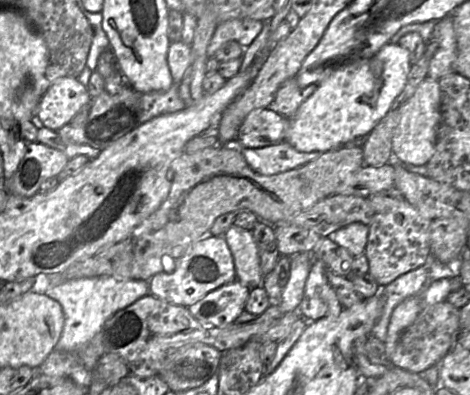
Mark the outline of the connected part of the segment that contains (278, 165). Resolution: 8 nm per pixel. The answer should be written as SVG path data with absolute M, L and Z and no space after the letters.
M287 141L258 148L241 148L241 152L253 171L267 176L301 167L322 154L318 151L300 152Z

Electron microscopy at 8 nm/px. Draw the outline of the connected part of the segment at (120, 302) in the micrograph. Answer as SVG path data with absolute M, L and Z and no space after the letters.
M102 276L68 280L47 288L45 294L59 302L65 316L61 337L54 349L73 350L91 341L116 312L149 295L150 288L149 280L123 280Z

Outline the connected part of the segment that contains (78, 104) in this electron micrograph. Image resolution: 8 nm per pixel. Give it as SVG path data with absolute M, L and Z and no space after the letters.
M61 77L52 82L42 96L36 116L44 127L57 131L92 100L88 88L77 78Z

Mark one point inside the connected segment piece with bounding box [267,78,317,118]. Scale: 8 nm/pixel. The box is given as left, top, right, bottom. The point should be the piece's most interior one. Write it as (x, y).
(289, 97)

